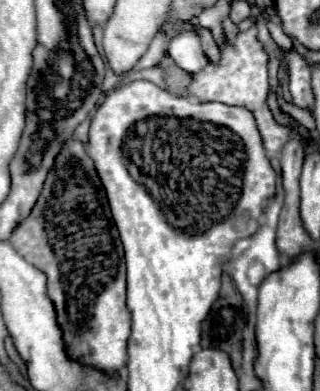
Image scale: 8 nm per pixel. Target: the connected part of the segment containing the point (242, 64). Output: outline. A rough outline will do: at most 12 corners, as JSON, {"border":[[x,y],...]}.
{"border":[[239,31],[219,47],[219,63],[191,75],[199,101],[249,107],[265,149],[289,139],[267,105],[269,55]]}

